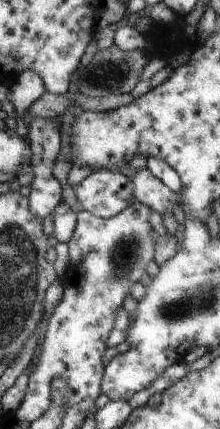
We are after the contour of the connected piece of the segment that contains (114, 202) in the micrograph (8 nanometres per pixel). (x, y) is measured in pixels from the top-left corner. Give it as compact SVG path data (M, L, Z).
M95 171L73 186L80 210L113 218L134 202L133 182L124 172Z

